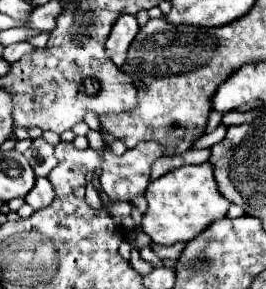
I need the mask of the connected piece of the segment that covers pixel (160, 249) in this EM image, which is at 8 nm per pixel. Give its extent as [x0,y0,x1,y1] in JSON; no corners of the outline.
[149,243,183,259]

